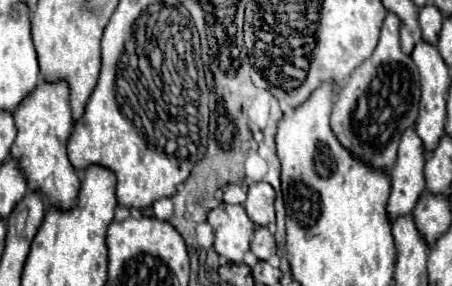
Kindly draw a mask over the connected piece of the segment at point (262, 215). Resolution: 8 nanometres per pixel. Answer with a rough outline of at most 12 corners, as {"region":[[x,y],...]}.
{"region":[[249,184],[245,212],[259,224],[275,222],[275,190]]}

